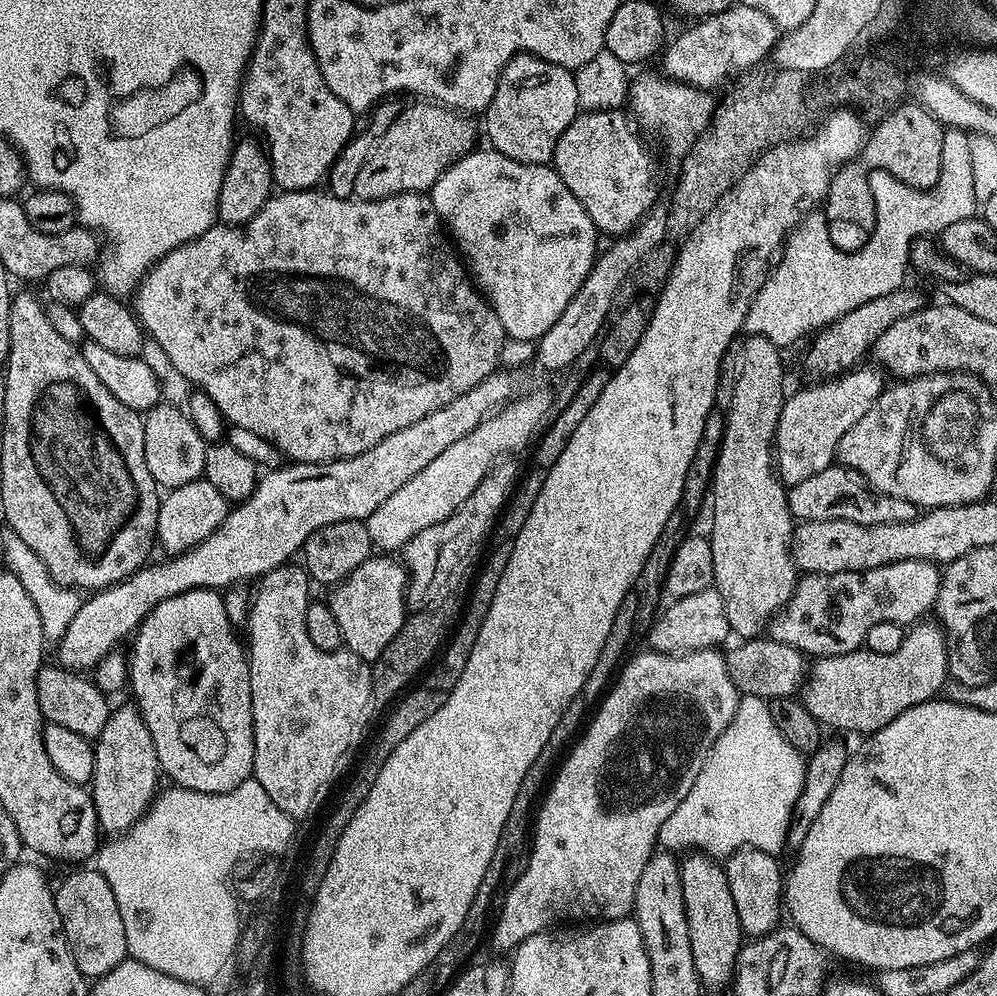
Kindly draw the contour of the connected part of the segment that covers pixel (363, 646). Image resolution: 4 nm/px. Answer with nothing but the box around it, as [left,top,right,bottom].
[326,554,409,662]

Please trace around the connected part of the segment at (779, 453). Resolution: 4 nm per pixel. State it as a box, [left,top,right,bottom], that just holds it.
[774,366,886,485]

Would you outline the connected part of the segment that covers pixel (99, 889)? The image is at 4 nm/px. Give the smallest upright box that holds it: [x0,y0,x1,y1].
[55,866,128,978]

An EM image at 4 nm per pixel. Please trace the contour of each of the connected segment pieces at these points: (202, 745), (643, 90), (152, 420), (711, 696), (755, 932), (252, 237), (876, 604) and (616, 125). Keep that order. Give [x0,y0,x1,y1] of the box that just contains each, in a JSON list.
[[127,588,254,792],[627,71,718,158],[144,402,208,486],[491,648,741,953],[724,848,785,938],[134,190,506,464],[768,560,942,658],[550,110,660,238]]

